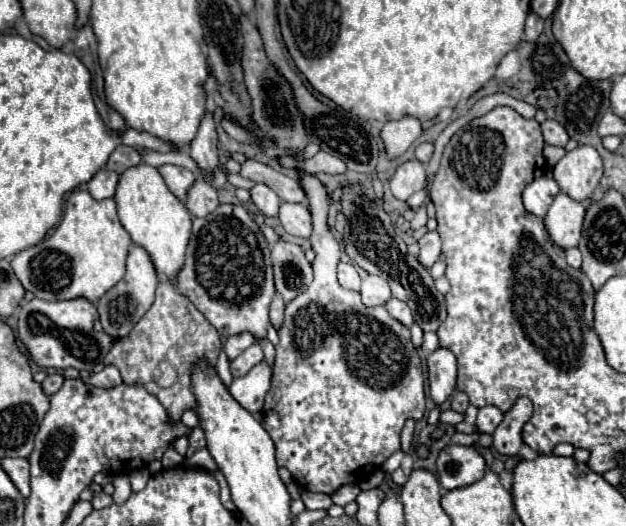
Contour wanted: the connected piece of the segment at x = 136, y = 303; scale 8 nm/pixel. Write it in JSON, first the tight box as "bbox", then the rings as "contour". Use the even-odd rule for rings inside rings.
{"bbox":[97,245,159,339],"contour":[[[133,245],[129,255],[127,255],[127,273],[125,273],[125,277],[97,301],[97,311],[99,311],[103,331],[107,335],[111,335],[113,339],[125,337],[135,327],[135,323],[147,313],[147,309],[151,307],[151,303],[155,299],[157,283],[159,283],[157,271],[155,271],[155,265],[153,265],[149,253],[141,245]]]}

